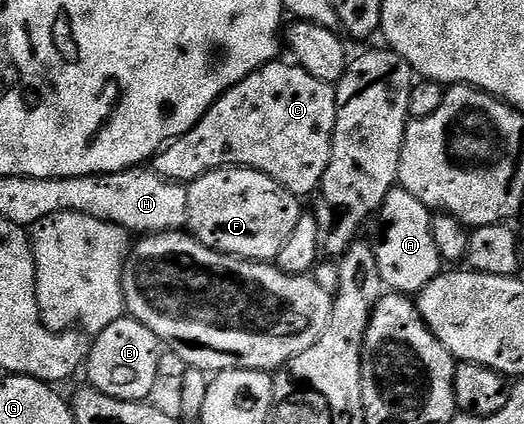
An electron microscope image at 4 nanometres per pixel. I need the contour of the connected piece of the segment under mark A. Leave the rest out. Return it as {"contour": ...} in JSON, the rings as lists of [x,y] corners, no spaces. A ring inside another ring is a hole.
{"contour":[[[397,185],[387,194],[377,212],[379,236],[373,239],[377,269],[384,288],[411,297],[441,274],[445,261],[439,255],[437,241],[433,241],[432,218],[431,208],[417,201],[417,197],[404,187]]]}

